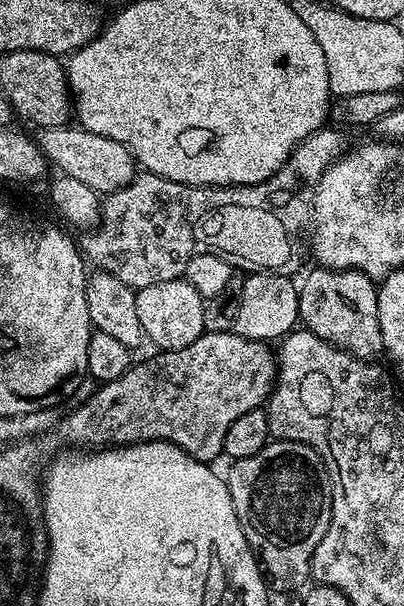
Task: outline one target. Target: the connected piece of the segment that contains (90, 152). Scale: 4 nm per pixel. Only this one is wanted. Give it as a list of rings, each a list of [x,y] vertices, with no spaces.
[[[75,123],[66,125],[54,125],[48,129],[40,129],[34,134],[33,140],[43,152],[48,162],[52,166],[59,168],[58,172],[65,177],[72,177],[85,183],[88,187],[93,187],[96,193],[106,195],[115,193],[123,189],[137,175],[137,162],[131,150],[126,144],[121,144],[117,140],[111,140],[108,136],[97,135],[93,131],[80,127]]]

